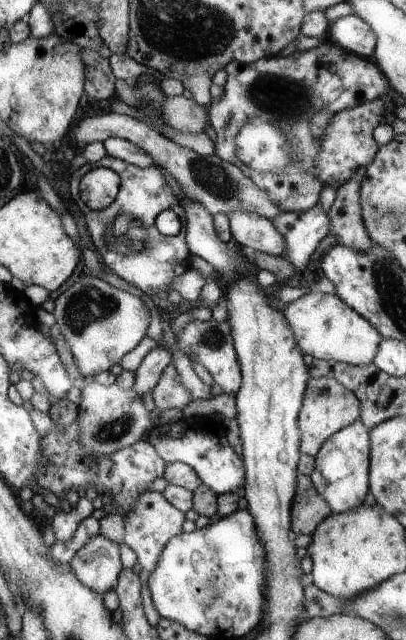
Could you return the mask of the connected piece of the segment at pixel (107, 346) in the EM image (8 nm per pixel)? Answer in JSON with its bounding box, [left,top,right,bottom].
[52,274,151,379]

